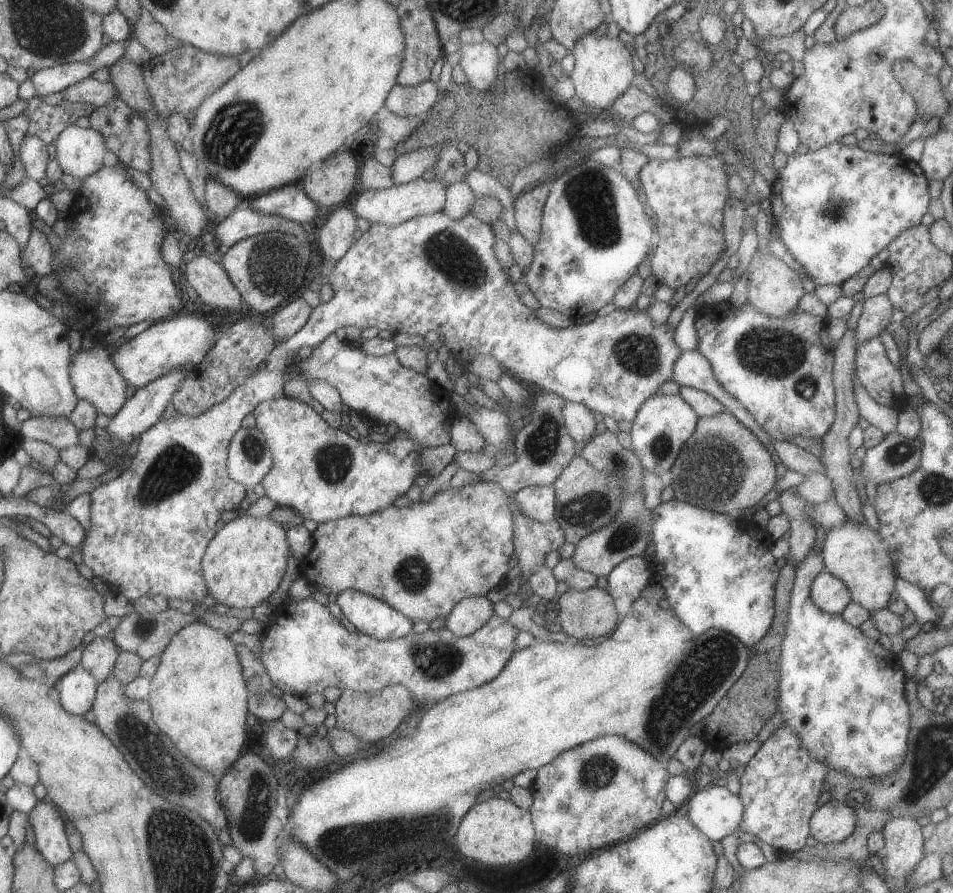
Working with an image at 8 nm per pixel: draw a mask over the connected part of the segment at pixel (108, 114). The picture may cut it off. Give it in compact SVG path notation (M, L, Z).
M118 96L109 100L106 104L96 107L89 114L89 121L90 128L102 134L107 148L118 156L120 164L123 164L126 168L130 167L149 174L153 160L149 150L149 128L144 115L131 109L131 106L128 106L128 103Z

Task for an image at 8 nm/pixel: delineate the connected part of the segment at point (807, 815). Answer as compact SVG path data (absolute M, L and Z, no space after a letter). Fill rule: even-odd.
M783 724L774 730L745 764L739 780L745 810L739 830L756 835L782 855L802 850L811 835L809 820L819 807L818 798L825 790L825 776L830 769L829 764L815 759L803 747L802 739L791 726Z

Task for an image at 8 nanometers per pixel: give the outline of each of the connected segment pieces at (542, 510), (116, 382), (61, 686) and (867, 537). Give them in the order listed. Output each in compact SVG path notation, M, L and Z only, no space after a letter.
M552 485L531 486L515 493L515 505L532 520L549 523L555 520L555 490Z
M96 345L88 350L80 349L70 362L69 375L79 400L87 400L97 413L113 417L128 400L126 398L126 387L128 384L112 362L109 348Z
M78 666L58 680L55 687L60 693L59 697L61 698L62 706L72 714L84 716L84 714L93 707L98 685L99 683L90 671Z
M846 516L846 520L841 525L827 532L821 551L823 552L825 570L846 583L852 601L869 610L870 614L890 604L890 596L895 591L895 582L898 576L895 574L895 564L891 559L889 546L882 538L879 530L873 530L865 520L864 523L859 523L858 521L848 519L848 516Z

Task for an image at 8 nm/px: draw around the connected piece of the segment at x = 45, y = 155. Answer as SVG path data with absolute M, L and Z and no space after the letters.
M25 135L21 142L20 156L28 178L39 182L47 176L49 152L47 144L39 136Z

